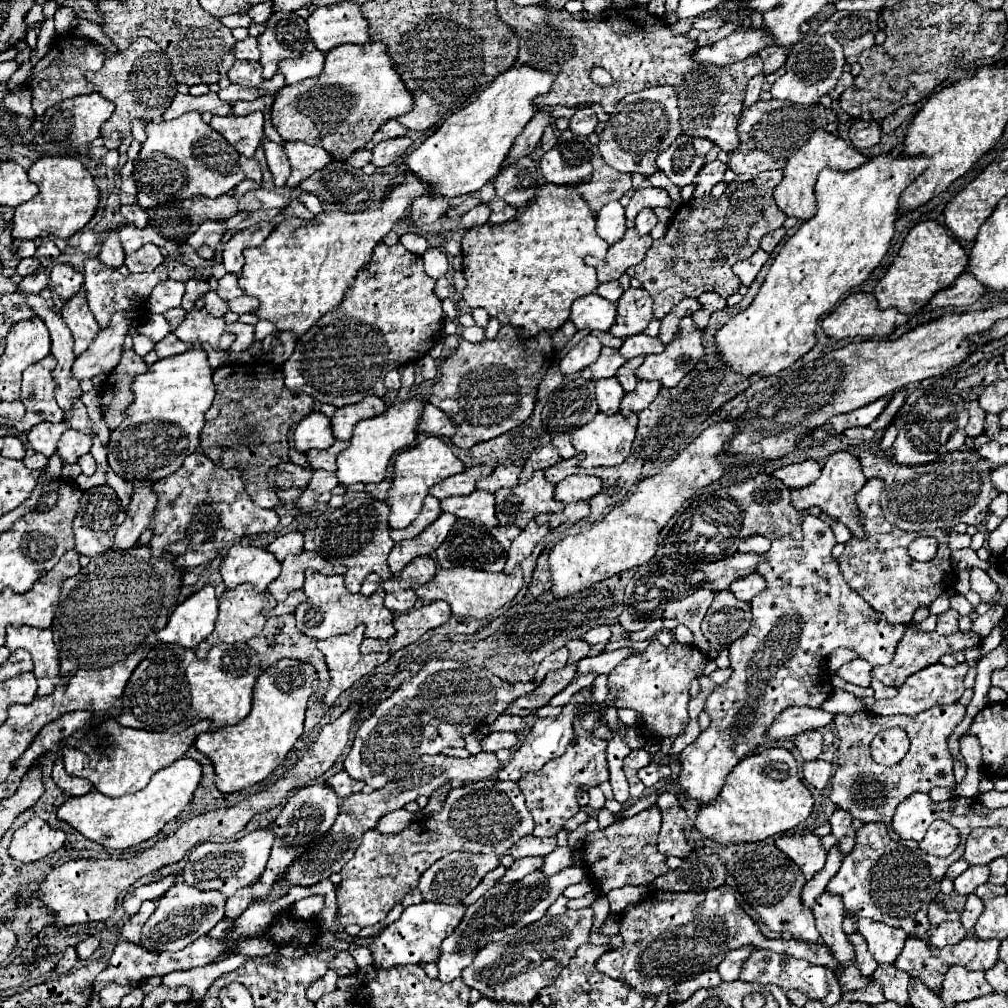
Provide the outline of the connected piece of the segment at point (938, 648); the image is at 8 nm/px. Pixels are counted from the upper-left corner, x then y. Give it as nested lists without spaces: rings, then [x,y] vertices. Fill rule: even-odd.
[[[906,629],[902,641],[898,643],[898,649],[896,649],[896,655],[894,655],[892,663],[882,665],[882,667],[874,667],[874,669],[872,669],[872,675],[874,675],[876,679],[880,679],[884,685],[900,687],[900,685],[906,681],[906,677],[910,677],[912,673],[916,673],[916,671],[920,671],[920,669],[924,669],[924,667],[930,667],[930,665],[938,663],[942,655],[946,655],[946,653],[958,653],[958,651],[964,651],[964,649],[970,649],[970,647],[978,647],[978,645],[982,645],[982,637],[976,635],[974,631],[968,631],[968,633],[958,631],[958,633],[954,633],[954,635],[942,637],[942,635],[938,635],[936,631],[924,633],[924,631]]]

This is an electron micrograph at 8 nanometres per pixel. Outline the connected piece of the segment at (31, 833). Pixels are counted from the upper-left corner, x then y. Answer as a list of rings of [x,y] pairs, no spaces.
[[[32,819],[24,827],[16,829],[10,843],[10,855],[16,861],[32,863],[58,851],[66,841],[62,831],[54,831],[46,821]]]

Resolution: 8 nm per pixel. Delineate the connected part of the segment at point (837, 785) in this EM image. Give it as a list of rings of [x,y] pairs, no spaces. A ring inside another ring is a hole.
[[[952,703],[946,707],[934,707],[914,717],[908,715],[894,715],[882,717],[870,711],[856,711],[852,715],[838,713],[834,717],[834,725],[838,731],[838,765],[832,777],[832,793],[830,799],[834,805],[846,809],[854,819],[862,823],[880,821],[890,825],[896,807],[912,793],[930,793],[934,787],[954,787],[954,773],[952,773],[952,755],[948,751],[948,737],[954,727],[964,719],[966,707],[960,703]],[[888,727],[902,727],[912,745],[900,765],[884,767],[870,759],[870,741],[878,731]]]

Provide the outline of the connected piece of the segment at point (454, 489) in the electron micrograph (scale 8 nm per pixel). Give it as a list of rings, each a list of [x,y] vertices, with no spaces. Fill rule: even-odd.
[[[486,465],[470,467],[458,475],[448,477],[442,483],[430,487],[430,495],[434,495],[436,499],[446,499],[446,497],[454,497],[454,495],[470,495],[476,489],[476,481],[490,473],[492,473],[492,469]]]

